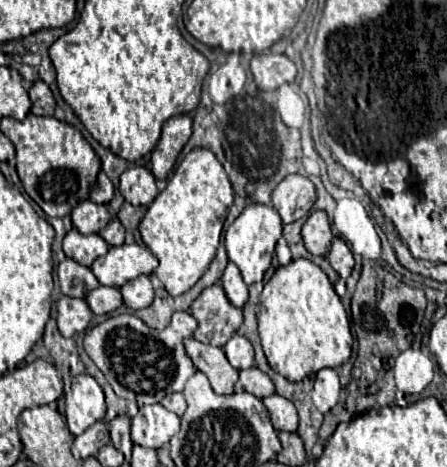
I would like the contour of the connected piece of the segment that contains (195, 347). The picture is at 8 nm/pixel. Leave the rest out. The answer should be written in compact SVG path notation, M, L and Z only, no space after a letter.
M189 337L185 339L185 353L191 357L197 371L207 375L217 395L233 393L233 385L237 383L239 371L229 365L221 347L213 347Z

